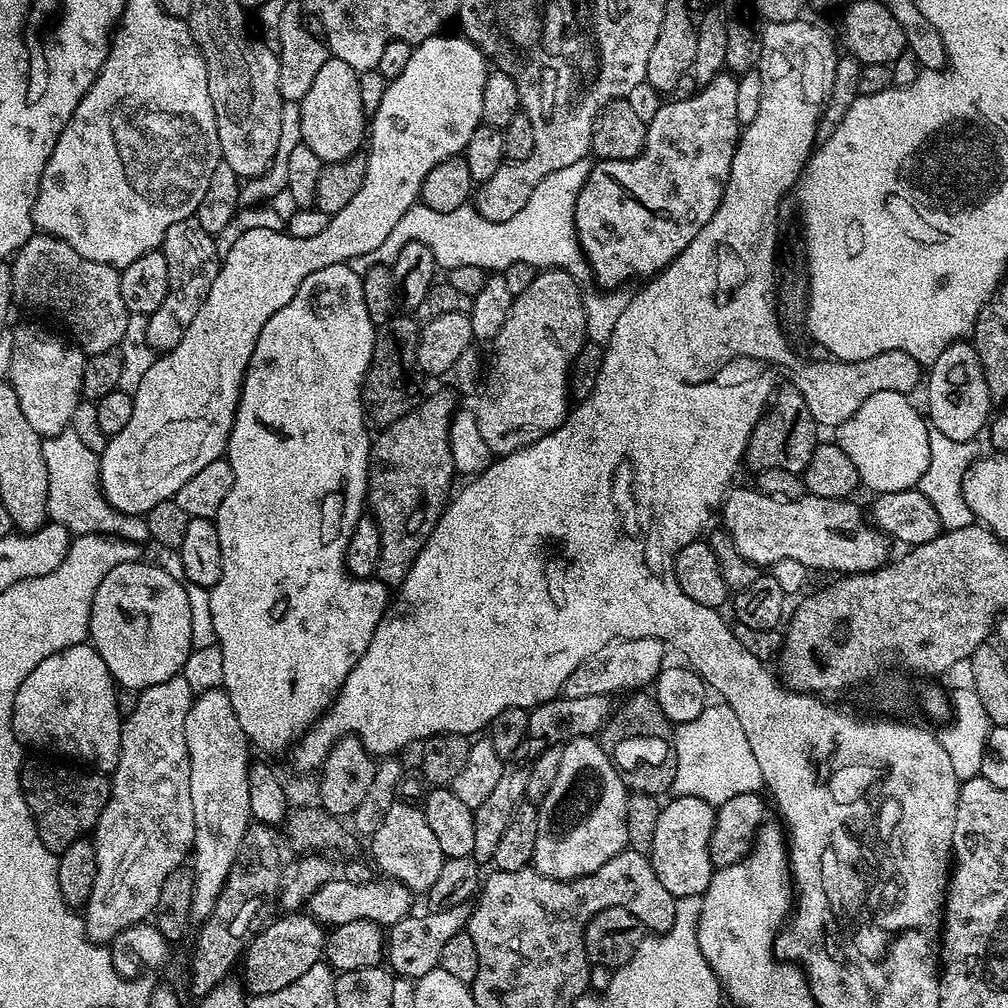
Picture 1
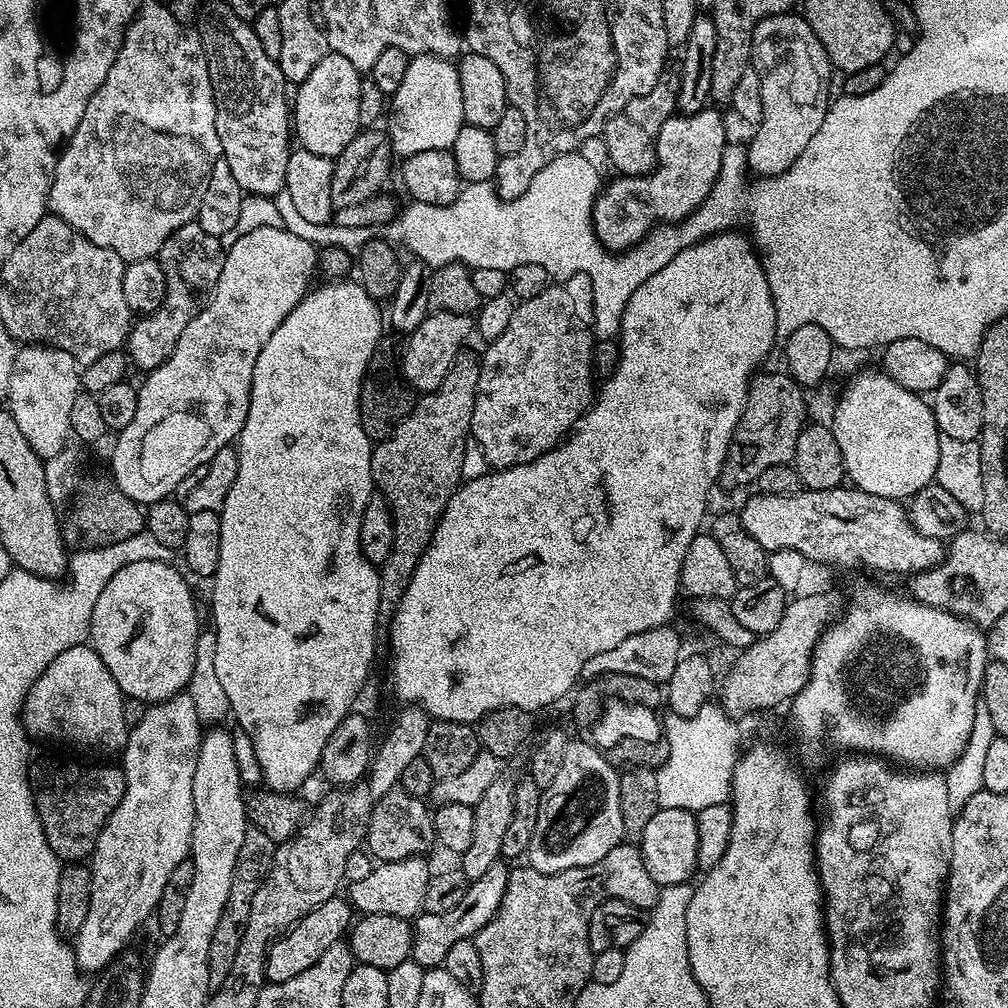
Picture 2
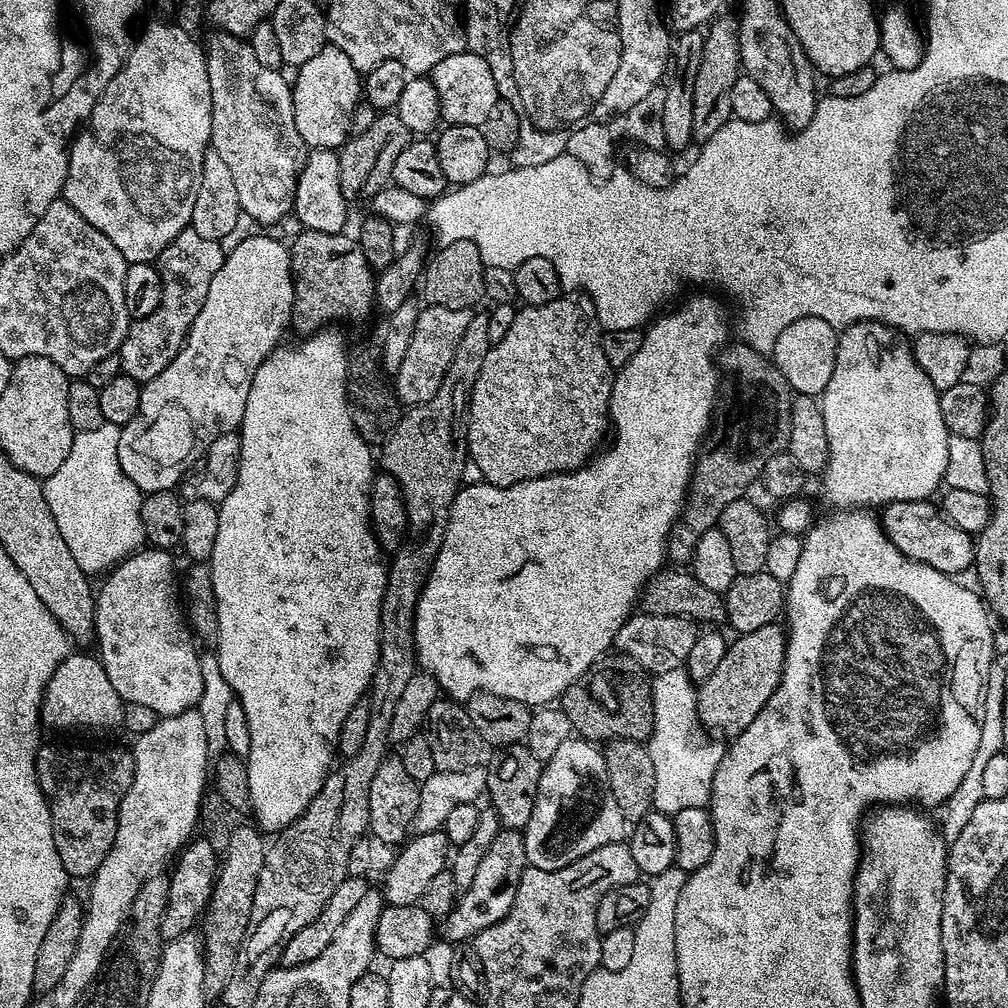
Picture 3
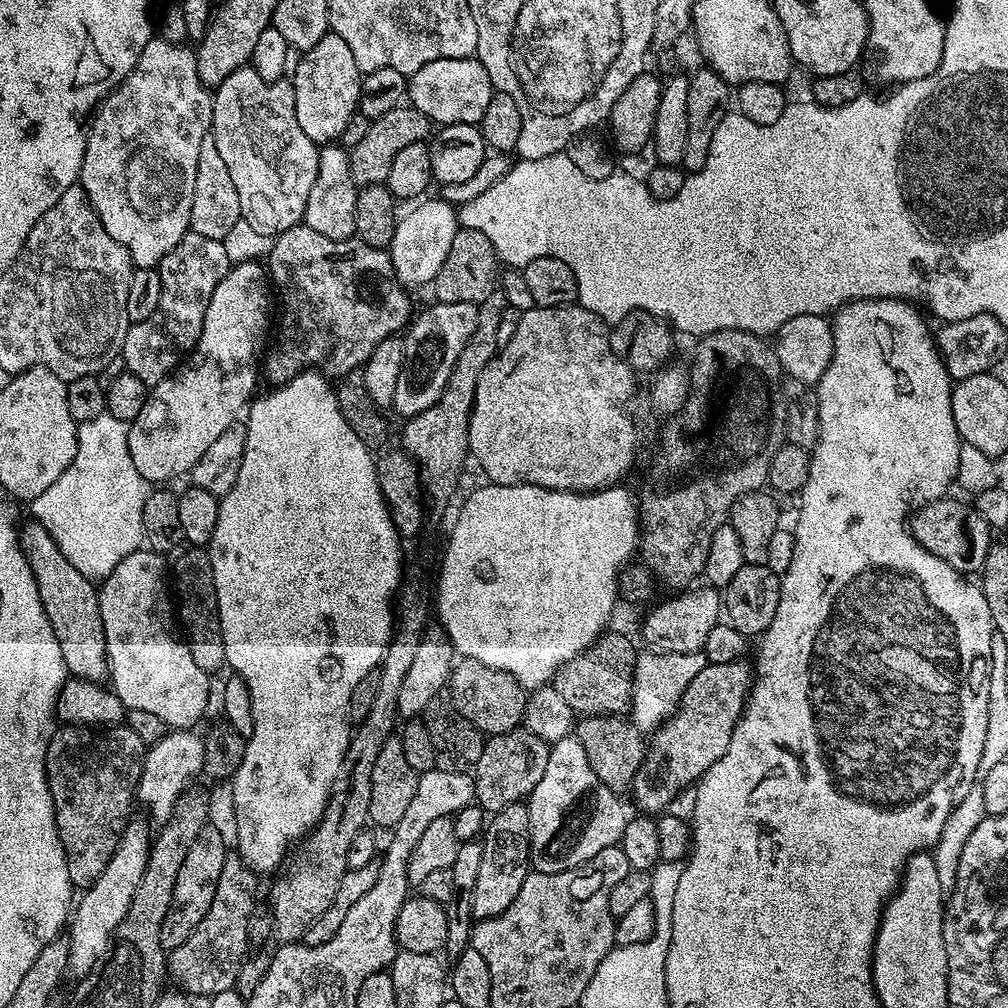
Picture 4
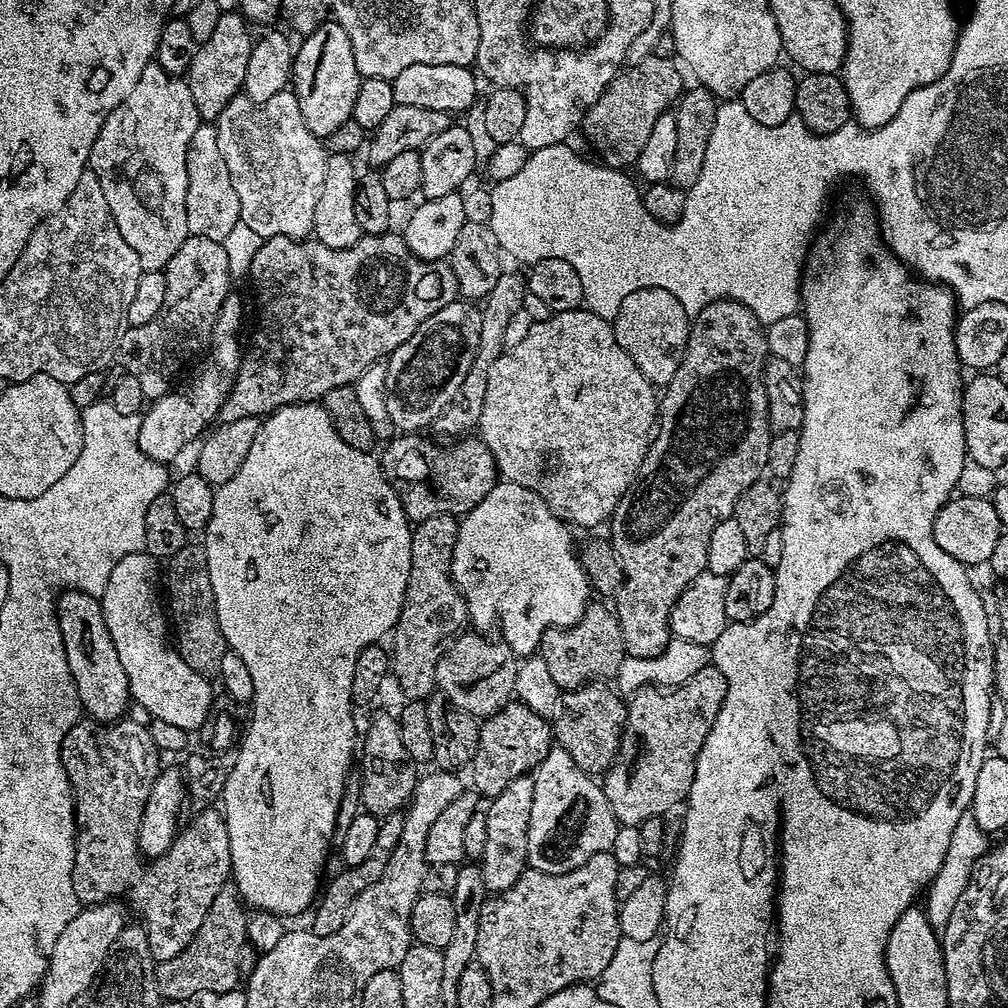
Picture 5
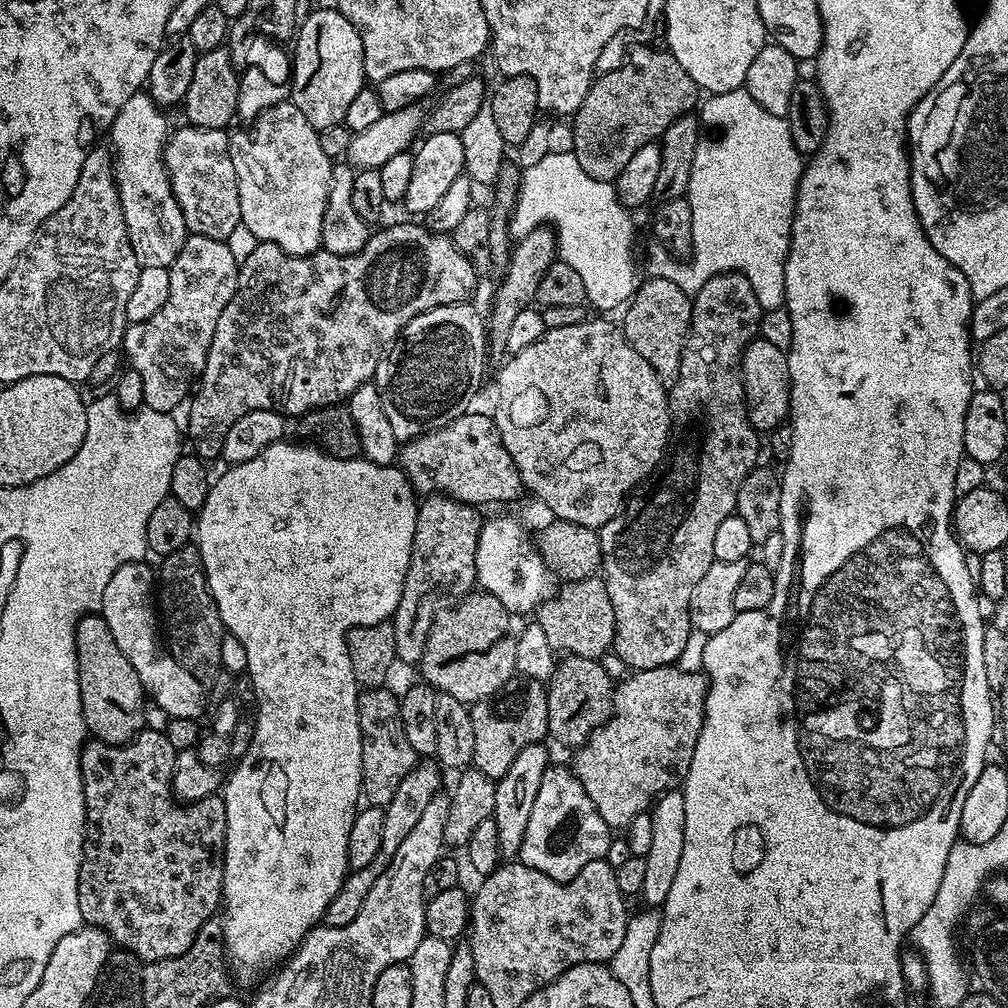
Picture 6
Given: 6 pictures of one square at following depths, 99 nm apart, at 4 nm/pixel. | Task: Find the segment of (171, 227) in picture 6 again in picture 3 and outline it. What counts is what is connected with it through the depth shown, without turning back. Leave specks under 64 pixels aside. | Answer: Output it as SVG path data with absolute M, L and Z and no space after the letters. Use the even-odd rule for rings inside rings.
M175 22L152 24L141 36L139 33L128 52L128 57L124 59L124 65L118 70L118 74L114 74L114 78L110 78L106 90L102 90L100 100L68 149L68 173L62 199L70 206L74 206L74 210L78 210L78 214L82 214L82 218L86 218L90 226L94 226L94 230L102 230L102 234L106 234L106 238L110 238L110 242L118 246L122 258L129 264L151 264L159 261L162 250L166 250L166 246L170 246L170 242L174 242L174 238L178 238L178 234L182 234L182 230L191 225L194 202L198 202L202 158L206 158L212 142L212 99L206 48L196 39L193 33L182 30Z

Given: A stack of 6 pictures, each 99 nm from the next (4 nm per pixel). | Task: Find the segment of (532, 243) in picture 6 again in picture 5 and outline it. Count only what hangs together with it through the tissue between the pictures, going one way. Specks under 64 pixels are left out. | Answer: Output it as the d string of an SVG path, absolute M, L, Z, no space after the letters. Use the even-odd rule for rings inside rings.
M505 271L494 283L488 296L482 300L480 317L482 318L482 334L478 334L478 354L470 366L470 374L466 374L466 380L462 382L460 393L438 414L438 418L430 426L431 431L440 438L460 438L479 425L482 418L482 402L486 402L486 382L490 378L490 366L498 362L498 358L505 350L504 339L506 338L506 325L510 318L518 314L523 306L523 296L526 291L526 280L523 275L515 276L514 273Z

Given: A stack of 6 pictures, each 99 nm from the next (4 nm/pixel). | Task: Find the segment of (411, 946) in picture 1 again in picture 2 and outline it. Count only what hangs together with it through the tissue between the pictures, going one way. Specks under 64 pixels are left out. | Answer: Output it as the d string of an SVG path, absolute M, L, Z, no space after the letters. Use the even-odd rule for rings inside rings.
M504 862L490 866L490 870L486 870L486 874L482 874L482 878L469 883L466 895L459 900L458 906L446 910L446 914L430 914L421 911L411 921L411 959L425 970L439 968L446 958L446 950L450 950L450 946L454 946L454 942L475 938L482 930L482 926L486 926L486 922L490 922L494 918L494 914L498 914L498 906L502 906L502 898L506 894L509 871L509 865Z

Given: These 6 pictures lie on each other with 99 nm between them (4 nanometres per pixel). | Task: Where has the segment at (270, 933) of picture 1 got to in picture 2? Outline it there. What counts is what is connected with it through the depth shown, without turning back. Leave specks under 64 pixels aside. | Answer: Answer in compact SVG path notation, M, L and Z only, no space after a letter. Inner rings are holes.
M337 894L331 896L322 906L310 910L310 914L297 920L283 936L272 941L268 946L266 962L264 963L264 979L267 983L277 984L278 982L287 982L288 979L302 974L302 970L310 970L330 946L341 943L349 931L350 925L354 920L354 909L343 895Z

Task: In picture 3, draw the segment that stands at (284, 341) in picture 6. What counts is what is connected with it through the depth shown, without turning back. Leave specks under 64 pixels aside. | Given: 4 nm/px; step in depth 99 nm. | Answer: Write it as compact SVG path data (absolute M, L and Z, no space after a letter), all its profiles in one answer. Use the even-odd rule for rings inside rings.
M300 230L290 240L292 258L292 279L294 280L294 306L292 307L291 327L297 328L300 334L319 332L335 325L335 320L364 320L374 309L376 298L376 280L374 269L366 262L366 254L362 254L359 239L348 237L348 234L322 234L318 230Z

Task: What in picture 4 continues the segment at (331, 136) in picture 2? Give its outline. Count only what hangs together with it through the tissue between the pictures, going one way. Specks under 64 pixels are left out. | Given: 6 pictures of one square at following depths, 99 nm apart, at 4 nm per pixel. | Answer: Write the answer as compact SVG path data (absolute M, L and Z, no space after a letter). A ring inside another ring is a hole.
M329 34L299 59L297 64L295 61L294 71L290 76L298 126L302 126L302 134L306 134L306 138L310 138L318 146L339 141L346 122L358 112L356 103L360 97L362 74L354 62L354 54L350 51L350 46L342 42L342 38Z

